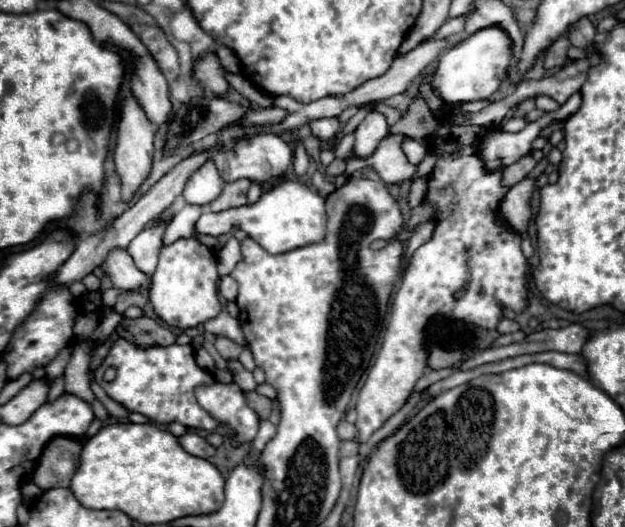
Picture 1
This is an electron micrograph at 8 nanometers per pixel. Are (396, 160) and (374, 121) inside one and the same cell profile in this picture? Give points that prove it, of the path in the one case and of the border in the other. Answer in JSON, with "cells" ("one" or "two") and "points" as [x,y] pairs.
{"cells":"two","points":[[354,157],[364,158],[370,156],[379,145],[379,142],[390,133]]}

